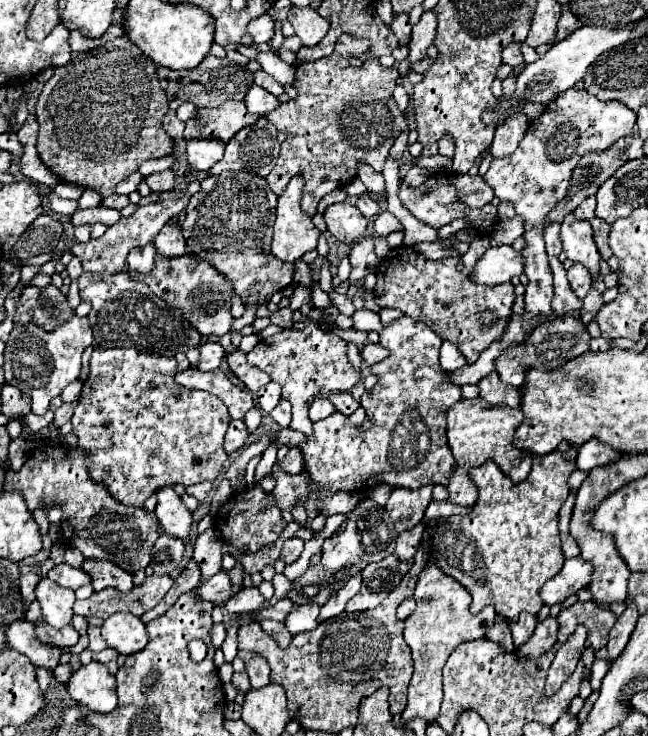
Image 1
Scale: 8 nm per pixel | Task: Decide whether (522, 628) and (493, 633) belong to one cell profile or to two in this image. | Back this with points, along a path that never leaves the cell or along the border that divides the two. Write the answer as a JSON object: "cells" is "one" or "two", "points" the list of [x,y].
{"cells":"two","points":[[506,620],[511,630],[511,635],[513,638],[515,648]]}

